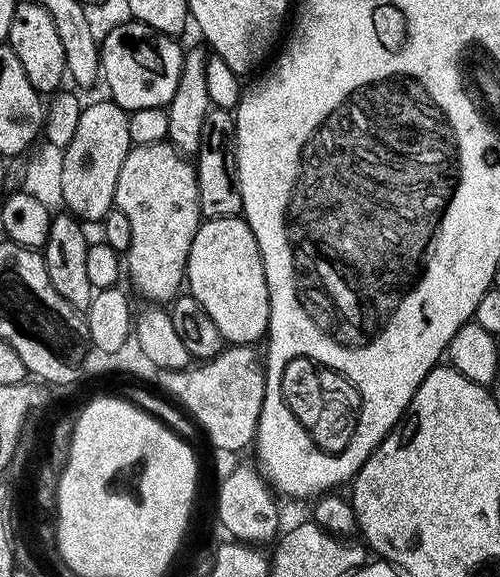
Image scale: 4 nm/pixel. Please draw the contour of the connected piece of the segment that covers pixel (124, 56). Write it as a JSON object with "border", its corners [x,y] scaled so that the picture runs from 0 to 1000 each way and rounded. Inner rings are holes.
{"border":[[[262,33],[256,35],[256,43],[230,43],[222,52],[216,54],[214,59],[204,59],[204,76],[198,81],[198,111],[202,114],[202,133],[210,142],[214,139],[214,154],[218,159],[220,173],[232,175],[240,185],[252,189],[256,192],[268,192],[272,189],[288,189],[290,185],[314,185],[316,189],[334,185],[340,175],[346,172],[346,165],[354,159],[354,144],[356,139],[362,137],[364,127],[364,113],[366,113],[366,99],[368,99],[368,80],[358,80],[360,75],[348,64],[334,64],[328,57],[312,57],[310,52],[288,49],[288,45],[280,43],[276,36]]]}

